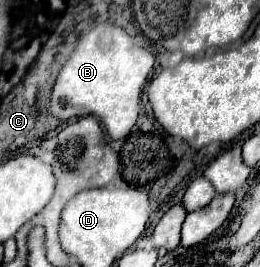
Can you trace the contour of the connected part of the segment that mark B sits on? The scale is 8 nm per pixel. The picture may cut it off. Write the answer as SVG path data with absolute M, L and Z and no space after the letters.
M101 23L81 37L73 55L63 65L51 93L51 113L61 121L83 115L97 115L111 139L125 137L137 117L141 89L155 65L149 49L137 45L129 33L111 23Z

